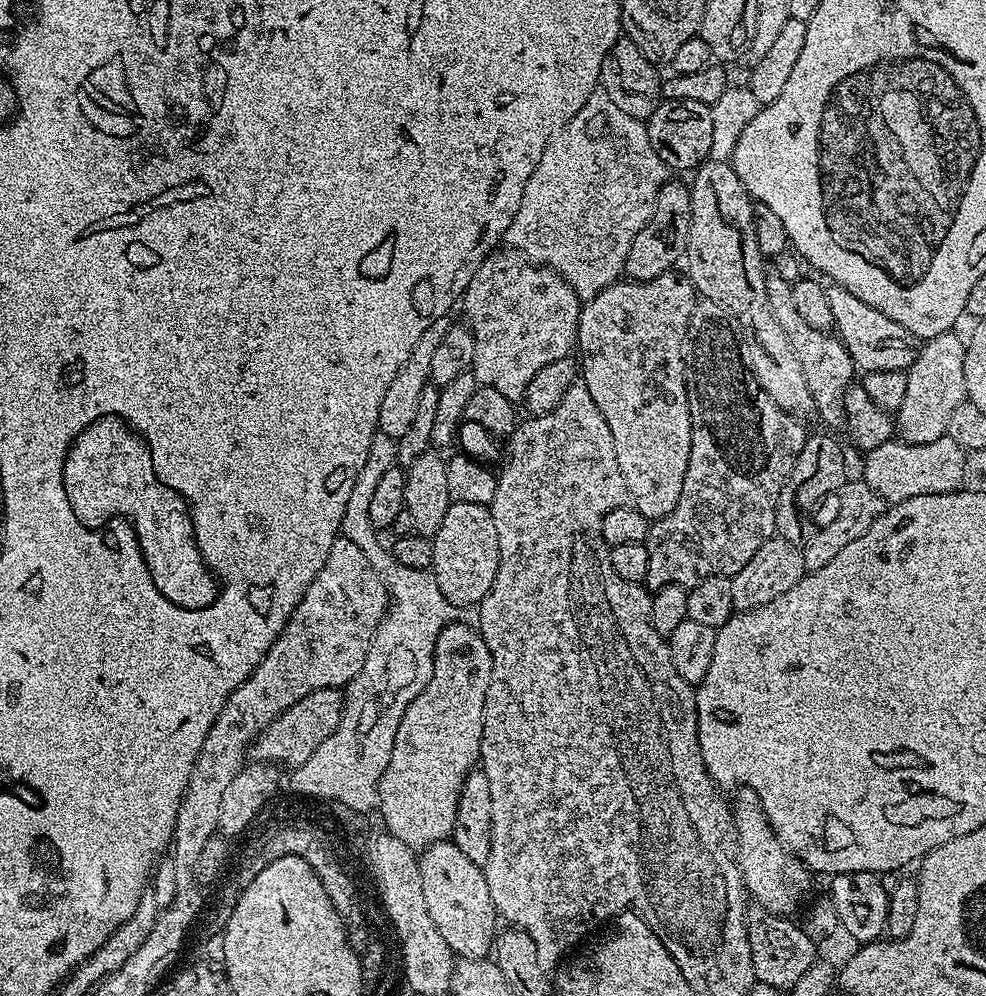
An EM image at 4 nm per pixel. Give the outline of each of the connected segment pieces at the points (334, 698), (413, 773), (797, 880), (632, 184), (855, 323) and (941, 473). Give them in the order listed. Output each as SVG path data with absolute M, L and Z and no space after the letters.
M323 688L312 691L283 711L266 730L259 733L249 745L249 759L255 763L274 763L286 768L300 768L314 754L322 742L337 729L340 712L344 705L344 694L339 688Z
M453 622L438 634L434 648L432 676L428 684L406 706L398 734L394 738L394 750L390 762L380 779L380 803L378 813L384 819L383 827L406 846L423 850L434 843L447 841L452 835L456 799L460 793L460 782L469 770L477 767L480 758L480 739L484 725L483 704L491 680L491 654L483 641L483 634L473 625Z
M750 790L744 792L736 800L736 852L734 848L734 859L739 867L740 876L744 879L744 887L747 895L757 900L759 907L765 912L772 912L775 916L793 915L792 911L800 904L800 899L808 892L808 879L810 873L804 867L804 863L796 856L792 855L787 848L781 844L776 832L772 829L768 819L764 816L764 811L760 808L760 801Z
M598 86L586 98L586 106L546 146L542 162L534 166L534 174L530 174L526 190L522 190L518 214L514 214L514 222L510 222L504 240L507 247L516 249L534 263L555 270L575 290L579 300L593 300L603 288L621 279L630 242L634 242L638 230L654 214L658 190L669 179L670 169L650 146L645 121L630 118Z
M832 284L828 288L826 298L830 302L830 310L834 313L834 332L846 346L853 365L861 373L874 370L907 370L920 356L922 341L919 336L910 334L906 326L886 318L882 310L874 310L862 302L862 298L854 298L850 290L840 284Z
M945 434L938 442L906 444L899 438L887 440L882 446L863 453L862 478L889 505L901 504L904 500L926 494L946 494L961 487L966 473L966 453L963 448Z

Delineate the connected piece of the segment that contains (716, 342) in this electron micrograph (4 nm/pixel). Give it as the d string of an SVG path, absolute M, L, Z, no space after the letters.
M697 299L692 311L684 339L684 385L692 423L690 458L682 494L674 510L661 520L651 521L648 538L644 541L646 554L650 554L646 584L652 590L671 584L690 589L702 582L702 578L737 576L760 547L777 535L778 498L806 439L806 431L800 425L803 423L793 413L780 411L754 383L742 362L738 325L732 315L713 300Z

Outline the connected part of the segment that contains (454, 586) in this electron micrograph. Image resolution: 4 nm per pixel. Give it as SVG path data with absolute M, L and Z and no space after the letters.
M474 502L452 503L446 510L446 518L442 518L442 526L438 526L438 530L430 539L434 550L430 571L436 577L438 590L442 590L446 599L457 608L480 605L490 594L500 565L498 529L494 526L491 507L487 504L475 504Z

